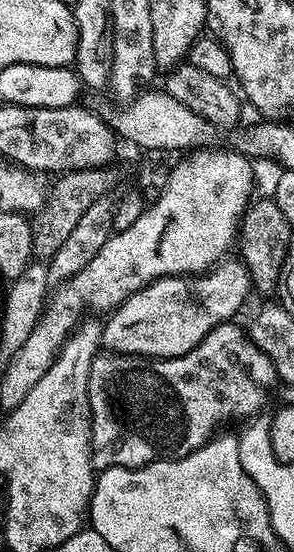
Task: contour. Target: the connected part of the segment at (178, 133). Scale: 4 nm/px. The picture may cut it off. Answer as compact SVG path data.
M163 89L143 91L141 90L135 97L120 105L124 107L116 107L109 115L106 115L108 126L123 142L125 139L136 147L145 147L150 151L148 153L166 153L162 151L184 153L209 142L207 139L214 134L214 128L205 119L198 117L194 109L186 109L182 101L174 101L174 97L170 97Z

